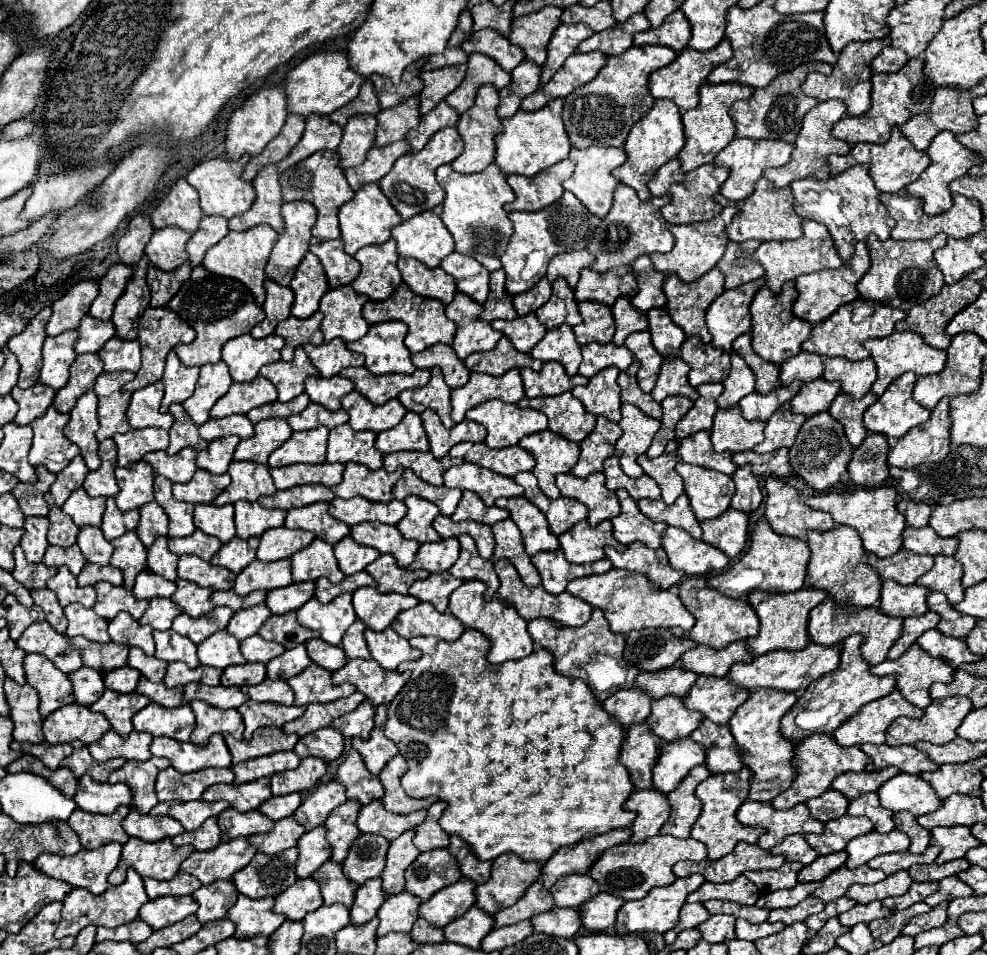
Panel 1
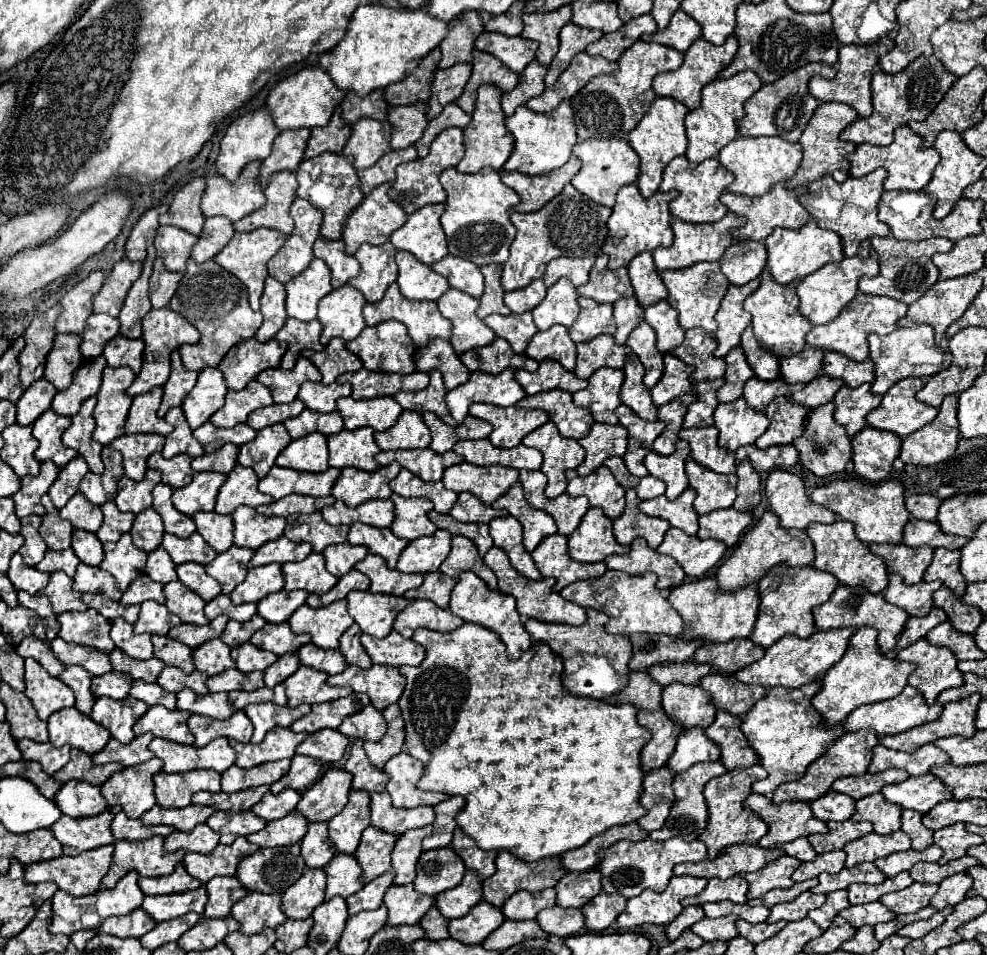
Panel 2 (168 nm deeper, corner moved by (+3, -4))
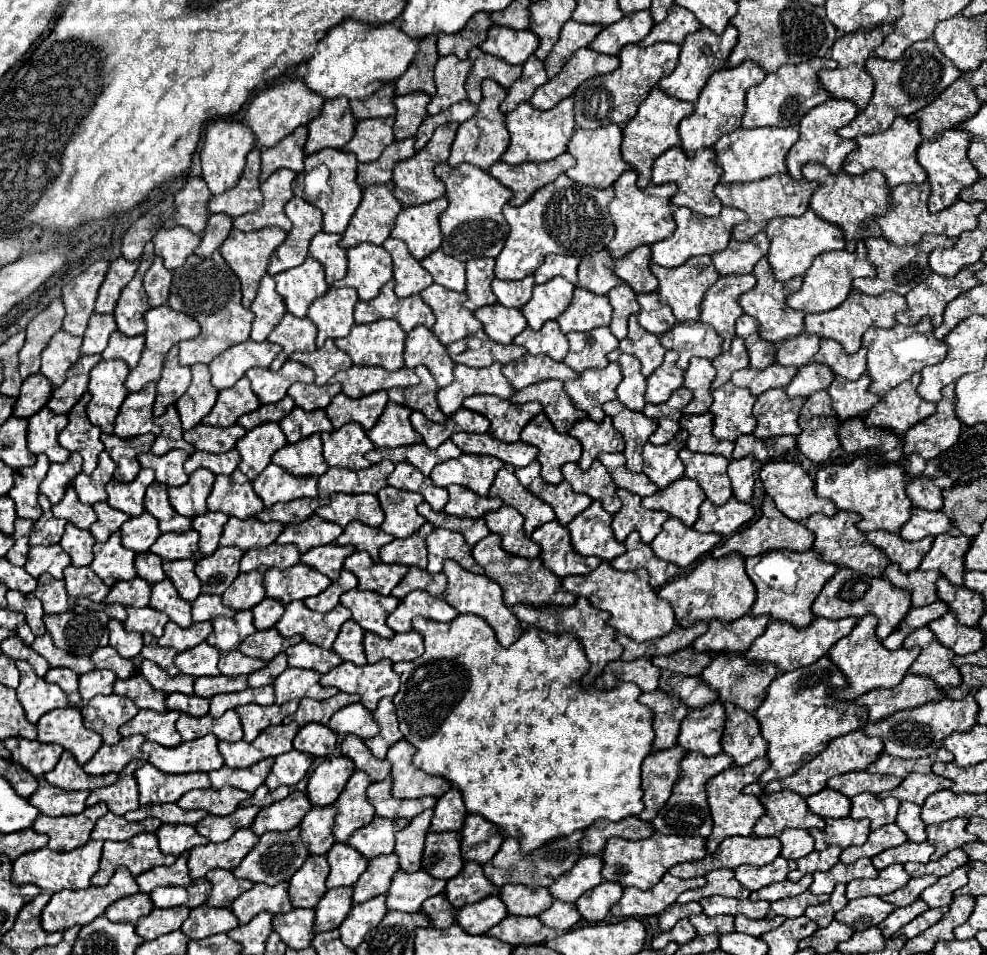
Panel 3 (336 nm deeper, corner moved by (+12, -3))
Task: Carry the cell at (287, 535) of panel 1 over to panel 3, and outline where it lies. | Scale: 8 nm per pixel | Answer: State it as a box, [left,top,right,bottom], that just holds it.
[240,543,300,573]

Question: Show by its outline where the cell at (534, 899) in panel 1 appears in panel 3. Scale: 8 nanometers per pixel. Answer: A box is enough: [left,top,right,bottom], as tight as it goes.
[500,885,554,917]

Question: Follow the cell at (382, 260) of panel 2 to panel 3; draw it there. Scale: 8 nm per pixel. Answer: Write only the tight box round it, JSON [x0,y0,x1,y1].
[336,243,392,301]

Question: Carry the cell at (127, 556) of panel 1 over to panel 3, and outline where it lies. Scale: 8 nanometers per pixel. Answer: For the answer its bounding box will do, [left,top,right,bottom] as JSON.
[90,531,136,587]

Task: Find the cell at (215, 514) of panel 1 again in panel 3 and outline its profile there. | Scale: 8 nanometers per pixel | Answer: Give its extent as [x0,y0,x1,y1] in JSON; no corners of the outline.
[192,513,228,555]

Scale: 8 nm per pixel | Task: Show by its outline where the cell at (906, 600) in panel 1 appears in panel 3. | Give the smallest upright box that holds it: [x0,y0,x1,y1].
[884,563,940,607]

